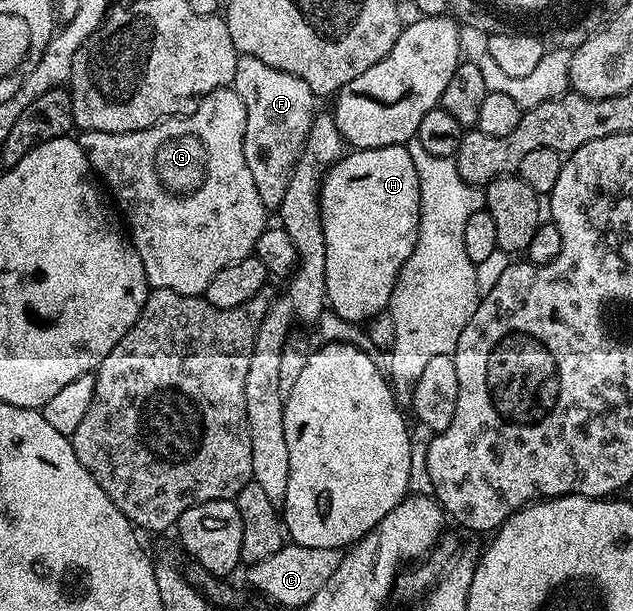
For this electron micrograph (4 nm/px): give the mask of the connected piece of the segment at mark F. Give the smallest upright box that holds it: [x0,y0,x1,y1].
[232,56,314,210]

